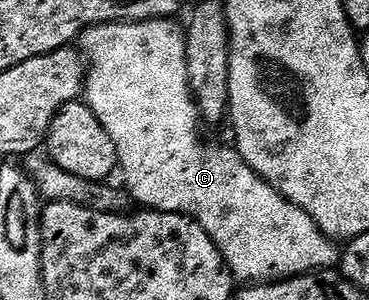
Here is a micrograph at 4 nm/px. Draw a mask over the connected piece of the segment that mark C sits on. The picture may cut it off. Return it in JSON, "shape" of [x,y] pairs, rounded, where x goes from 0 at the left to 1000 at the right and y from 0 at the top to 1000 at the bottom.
{"shape":[[[404,60],[396,73],[285,73],[279,87],[244,87],[222,103],[217,117],[220,177],[228,183],[228,203],[238,223],[233,237],[233,267],[228,277],[228,337],[238,360],[257,377],[263,400],[282,420],[282,437],[304,453],[304,470],[314,487],[320,510],[320,550],[325,583],[336,603],[336,623],[352,647],[360,670],[377,690],[401,700],[431,700],[447,713],[501,713],[542,747],[553,773],[585,813],[585,827],[602,847],[612,870],[615,893],[634,917],[637,930],[656,947],[729,947],[737,940],[762,940],[767,927],[808,927],[818,913],[846,913],[864,900],[889,900],[913,890],[921,873],[921,820],[878,773],[802,680],[791,680],[748,627],[737,627],[705,590],[705,583],[675,553],[672,543],[650,523],[642,497],[599,500],[591,487],[556,487],[547,477],[547,433],[542,417],[542,383],[537,373],[537,343],[526,337],[526,313],[515,300],[515,270],[509,267],[509,200],[504,197],[504,107],[488,83],[480,87],[472,60]]]}

